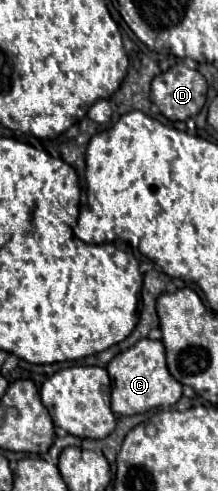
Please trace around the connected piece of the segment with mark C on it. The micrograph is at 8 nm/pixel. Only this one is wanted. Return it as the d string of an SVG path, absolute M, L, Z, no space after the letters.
M141 338L129 350L117 354L107 366L109 378L113 382L111 410L121 416L133 416L159 406L173 406L181 398L183 386L169 374L165 364L165 348L159 340Z

